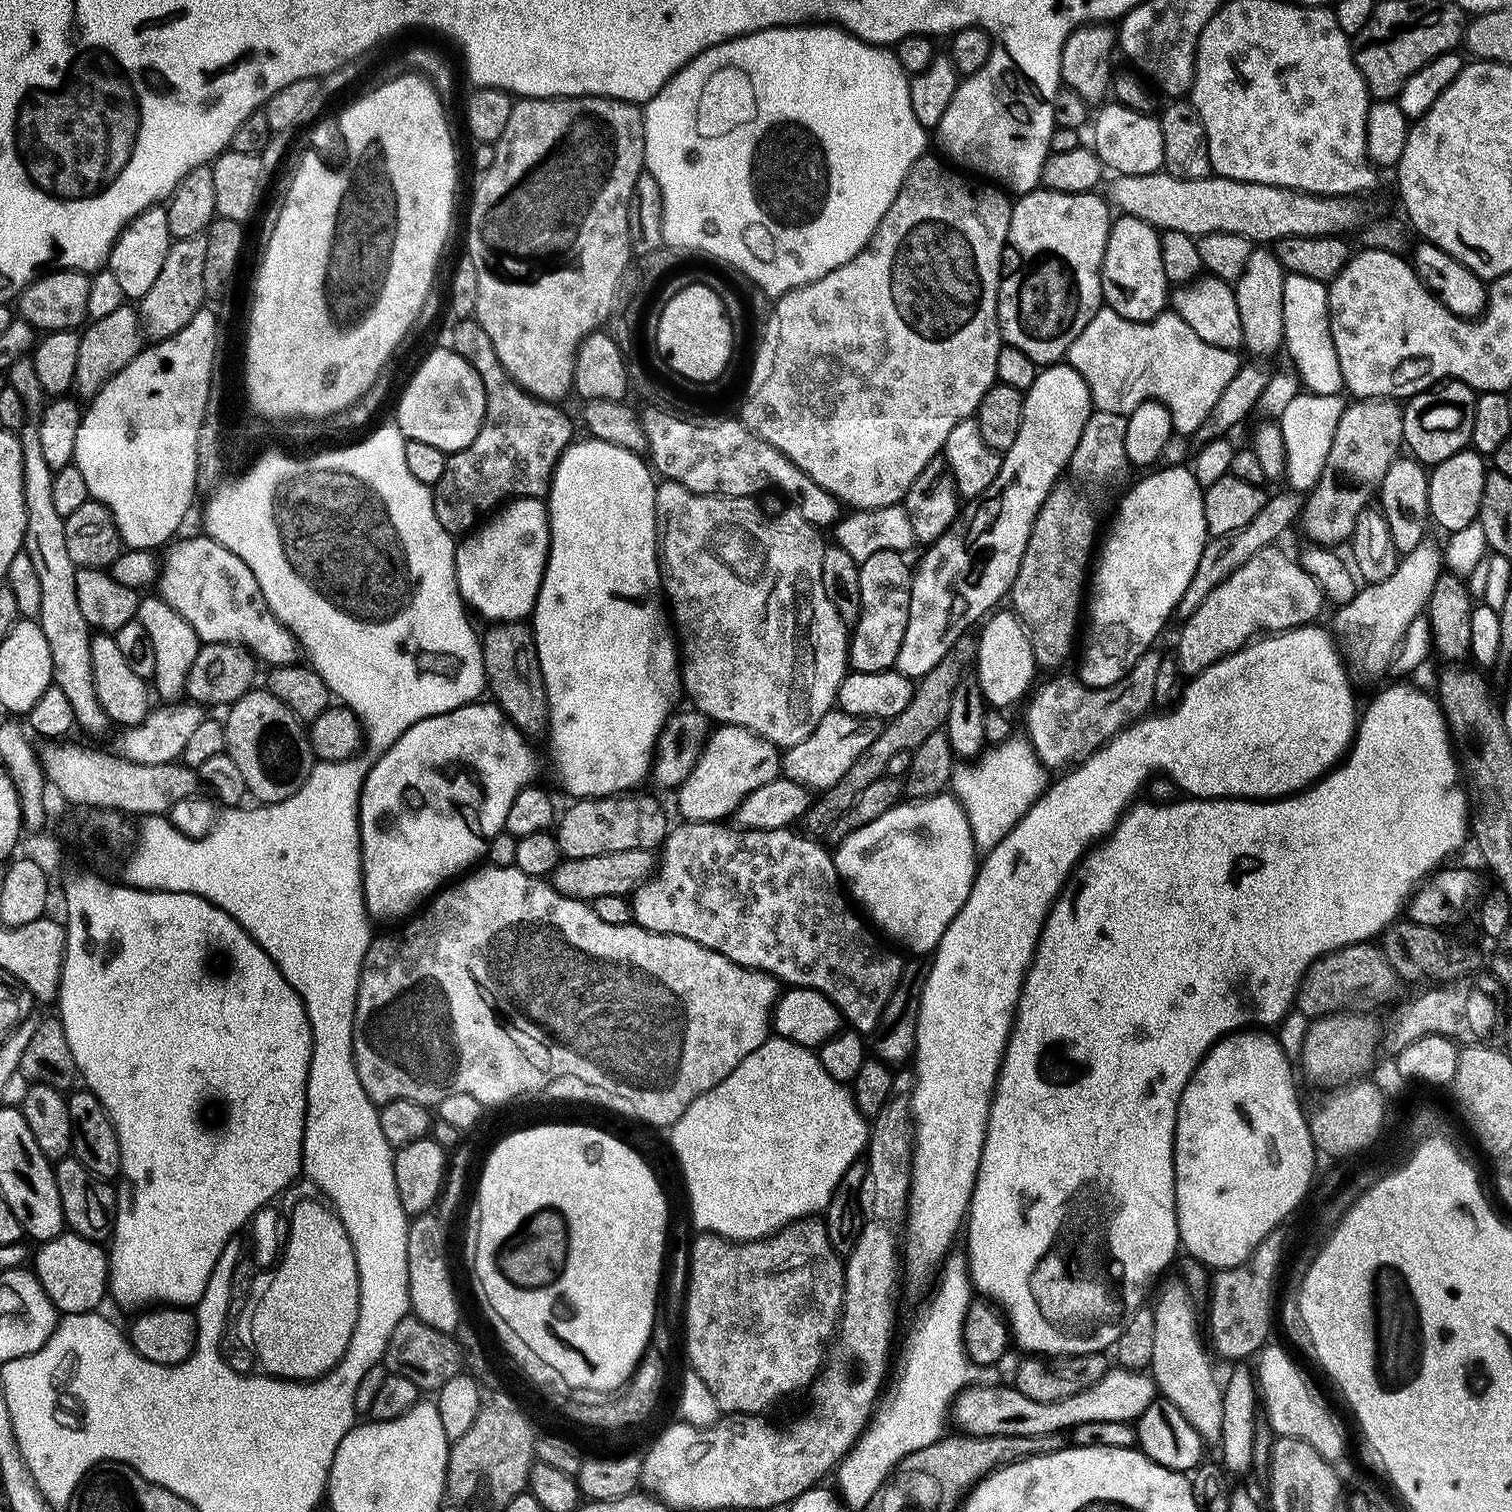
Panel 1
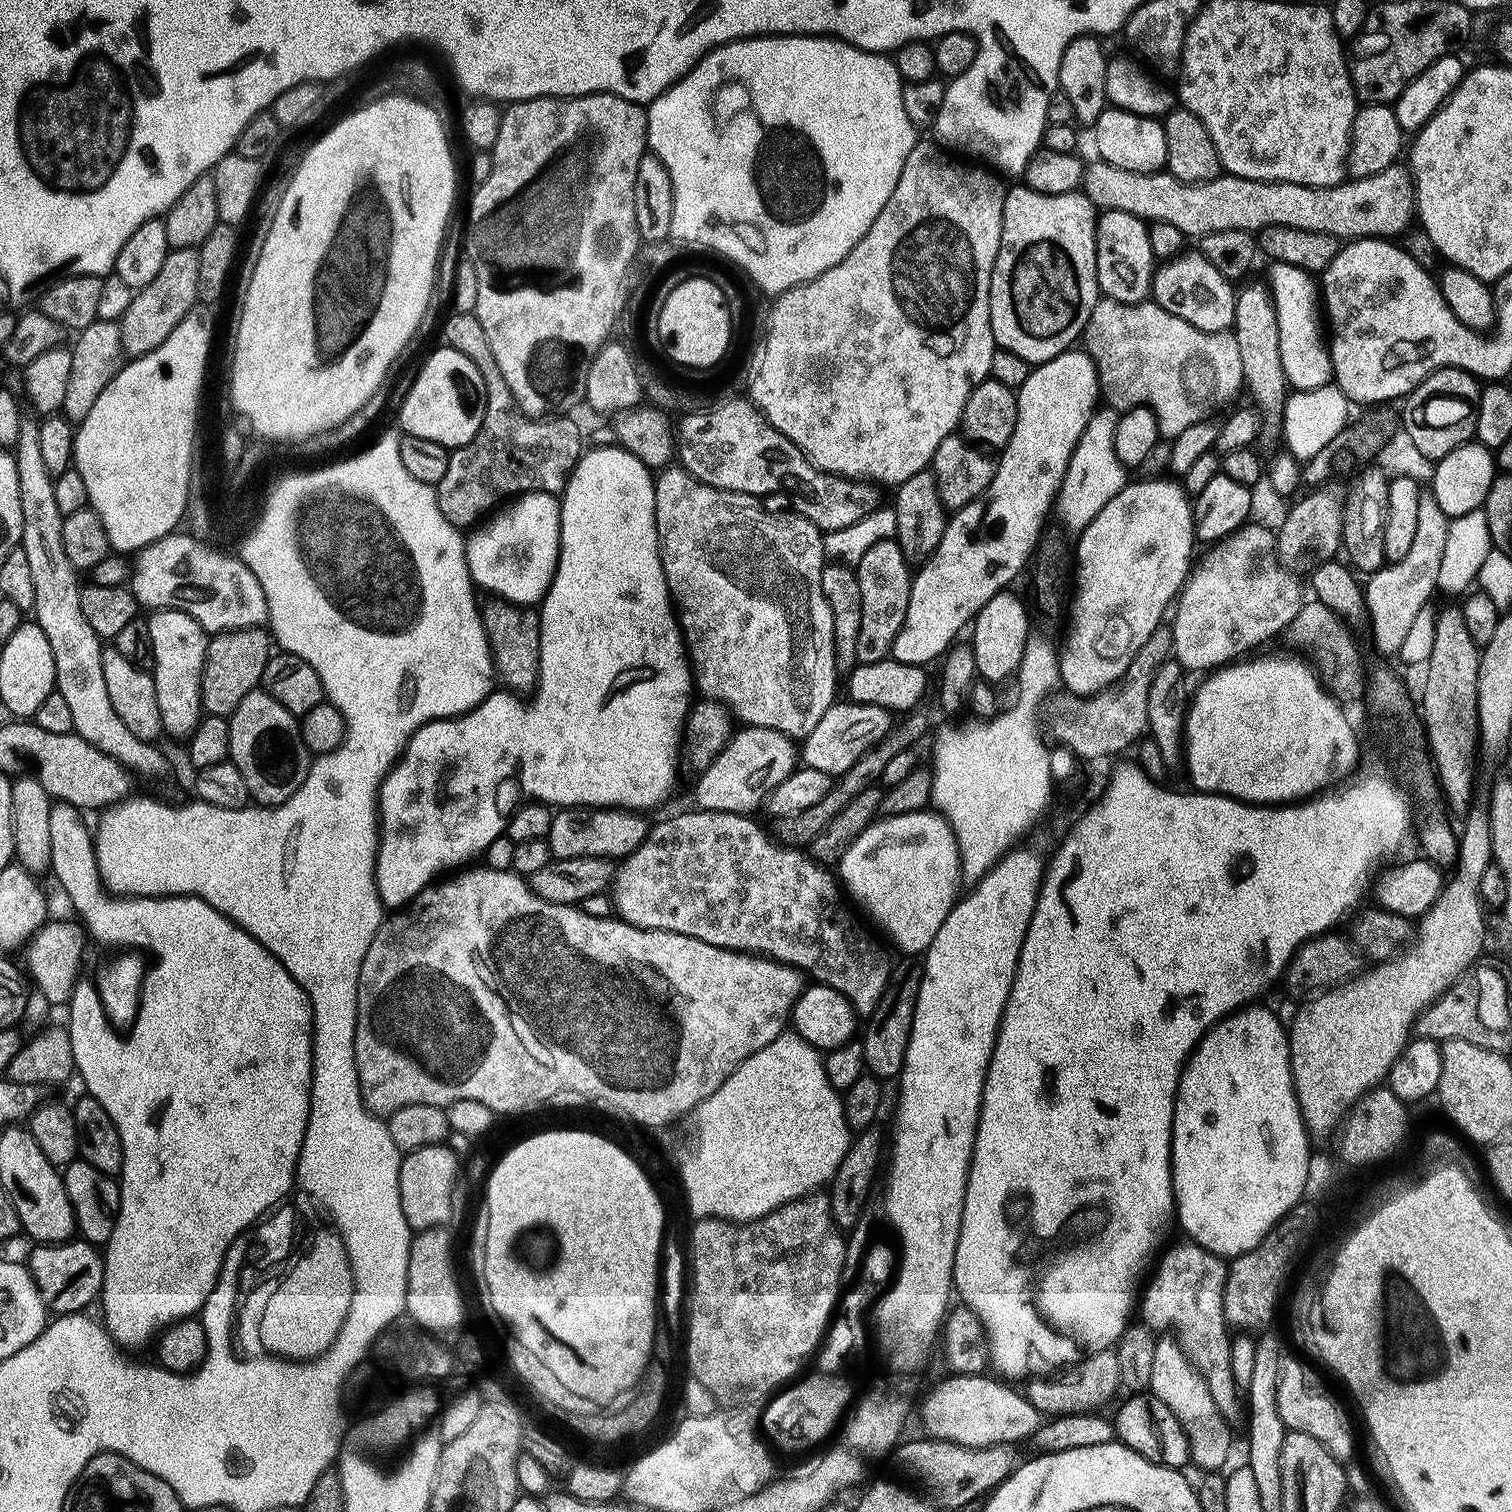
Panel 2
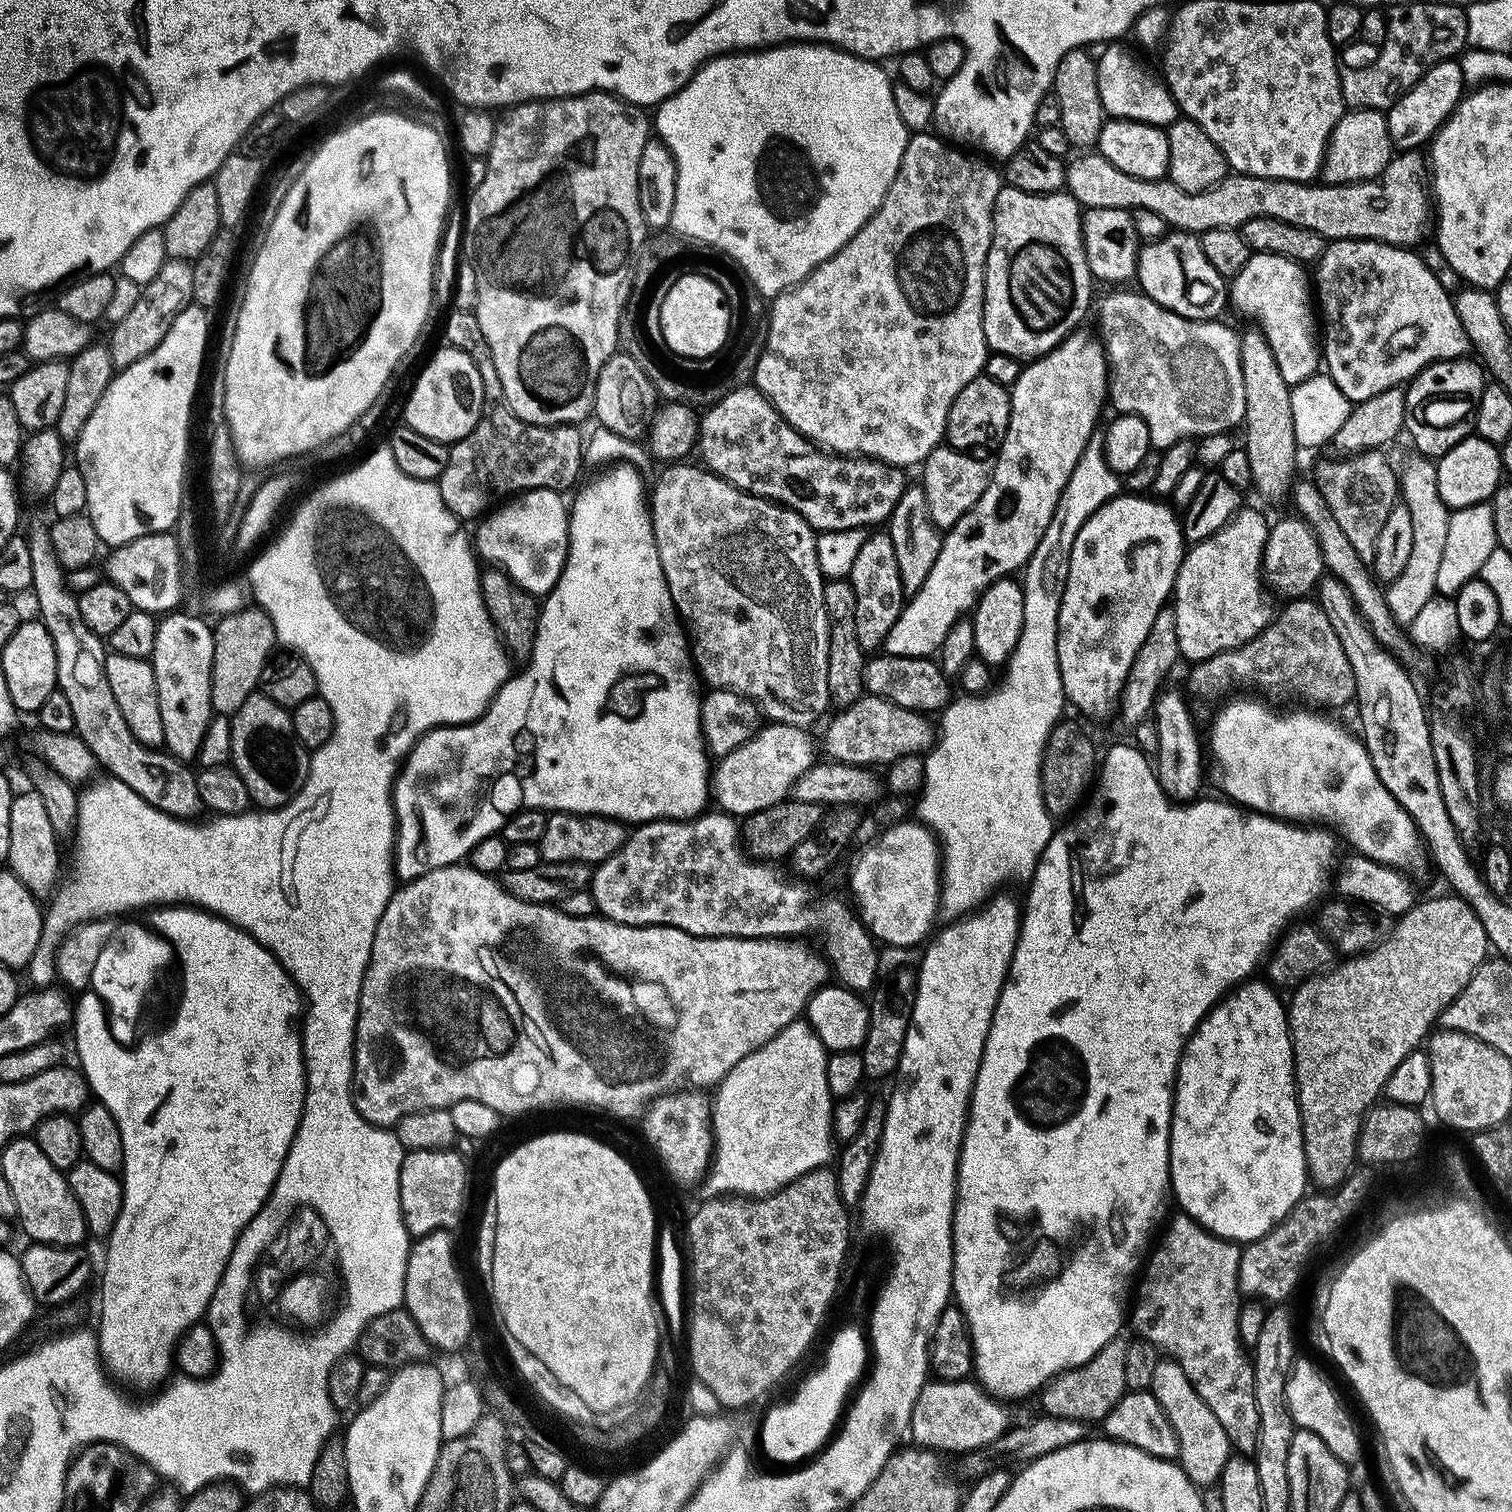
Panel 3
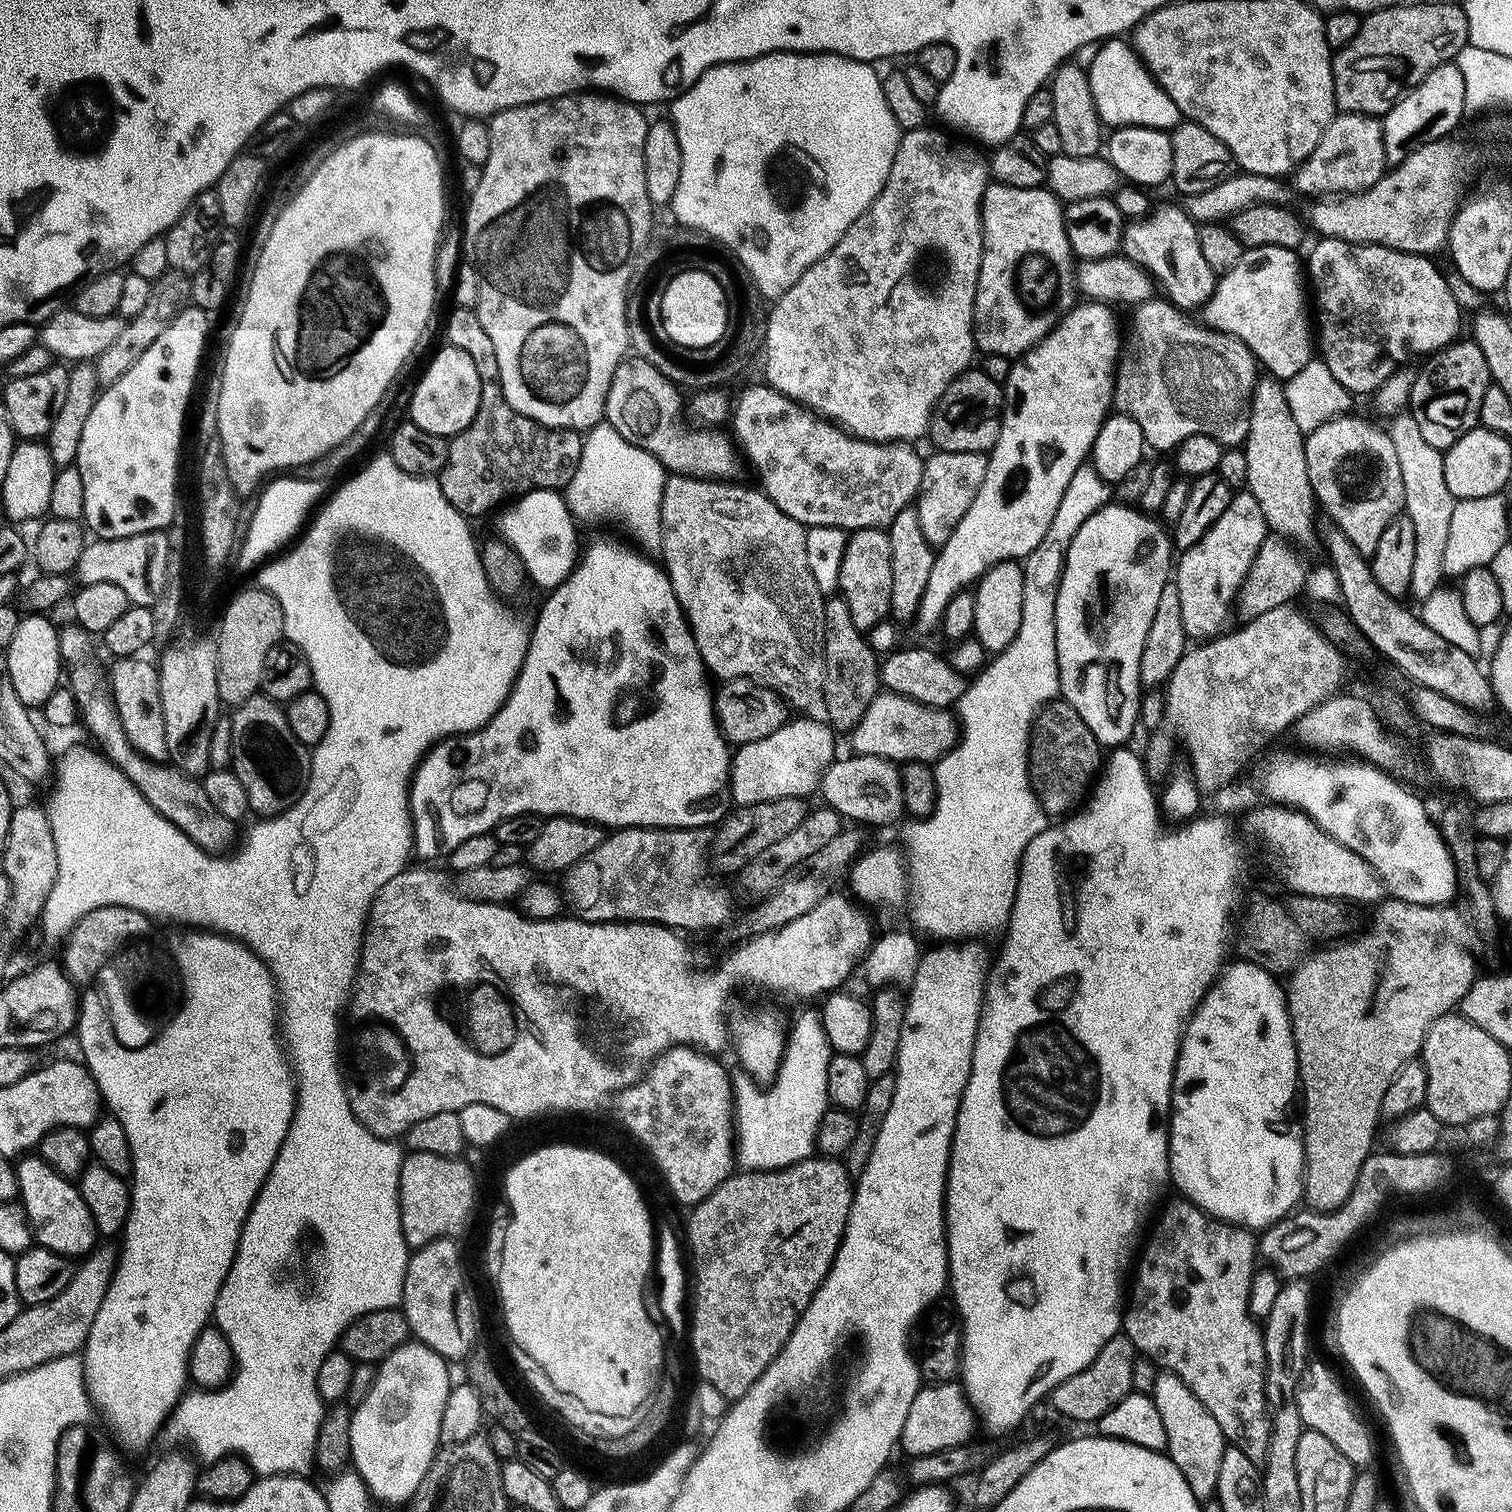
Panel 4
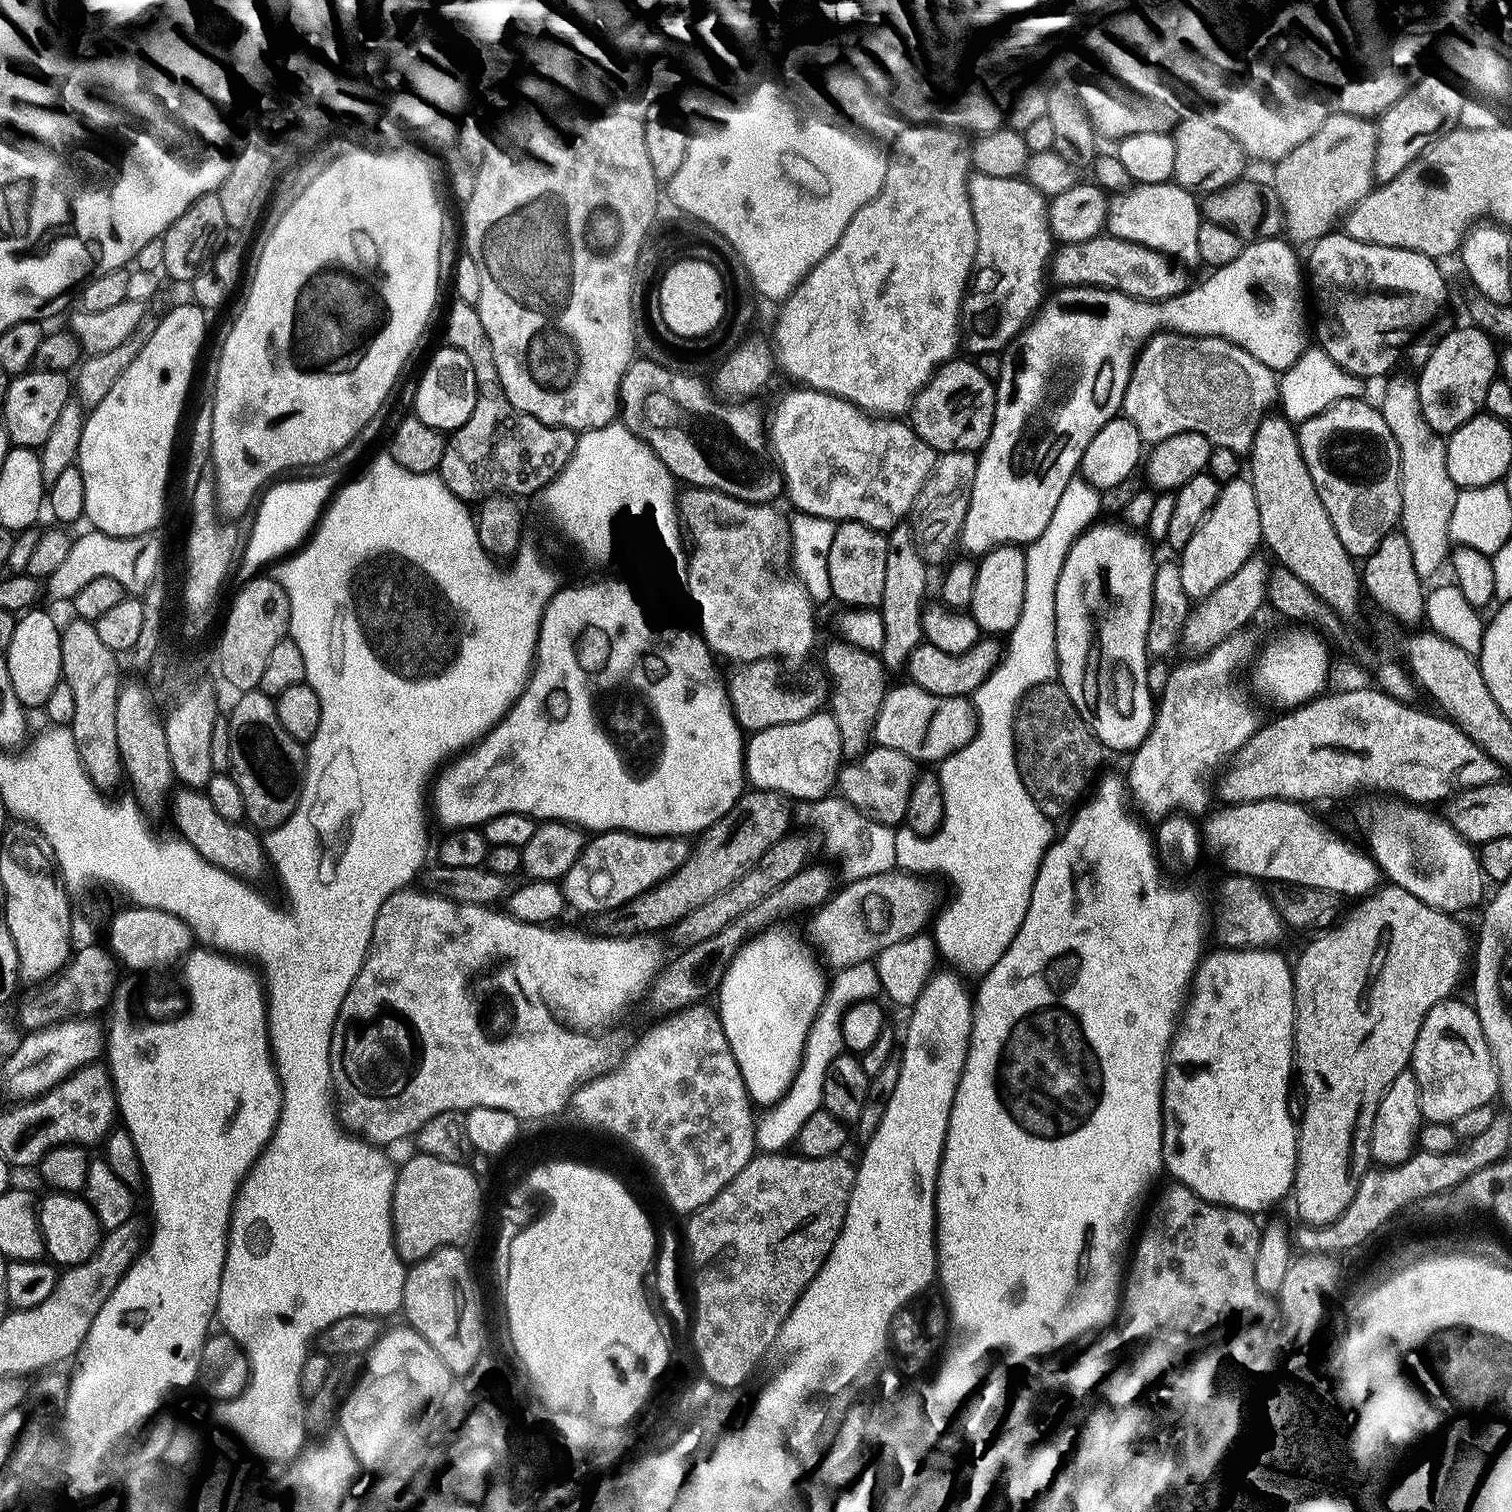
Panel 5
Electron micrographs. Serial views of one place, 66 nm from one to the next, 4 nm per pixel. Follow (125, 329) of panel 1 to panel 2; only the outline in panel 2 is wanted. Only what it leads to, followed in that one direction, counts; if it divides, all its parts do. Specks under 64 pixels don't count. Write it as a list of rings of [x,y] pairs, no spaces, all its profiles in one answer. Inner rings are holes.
[[[95,320],[90,326],[79,329],[76,344],[71,345],[72,357],[70,358],[70,382],[66,386],[66,398],[62,415],[71,420],[73,425],[79,426],[84,421],[86,414],[98,402],[98,394],[110,386],[110,382],[126,363],[122,334],[120,326],[114,320]]]

